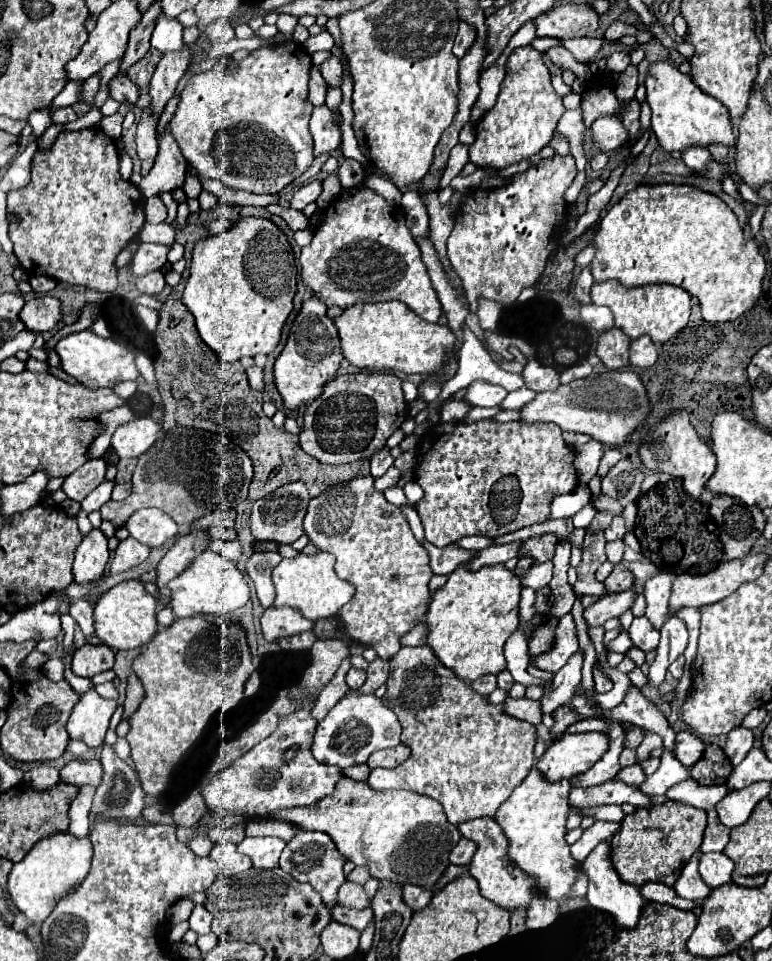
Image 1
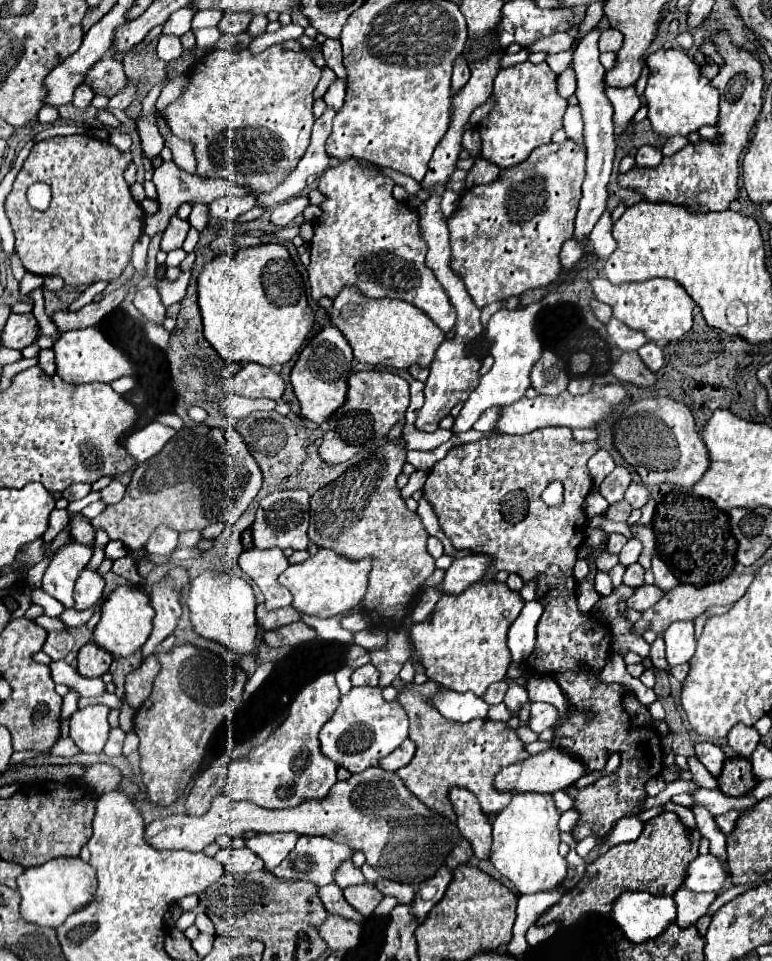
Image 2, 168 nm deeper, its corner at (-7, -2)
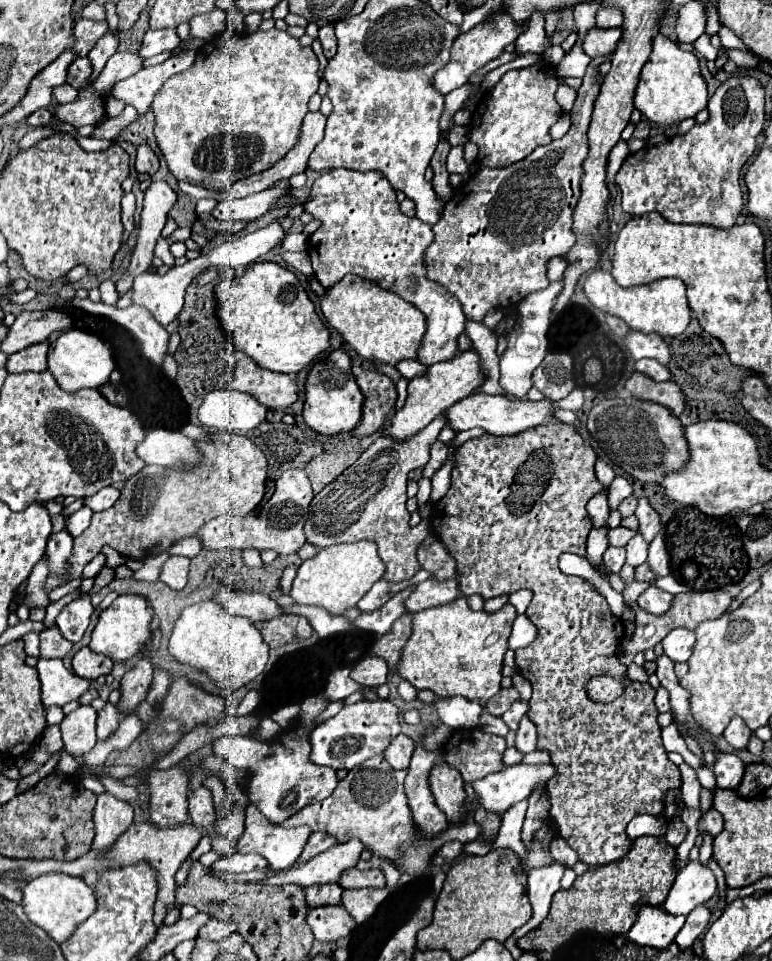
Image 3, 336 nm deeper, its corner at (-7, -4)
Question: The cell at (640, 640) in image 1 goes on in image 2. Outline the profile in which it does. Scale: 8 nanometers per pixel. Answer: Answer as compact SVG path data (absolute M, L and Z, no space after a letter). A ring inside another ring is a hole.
M661 634L657 636L657 640L651 644L651 652L649 652L649 658L653 660L653 666L655 668L667 668L667 662L665 662L665 644L663 644L663 638Z

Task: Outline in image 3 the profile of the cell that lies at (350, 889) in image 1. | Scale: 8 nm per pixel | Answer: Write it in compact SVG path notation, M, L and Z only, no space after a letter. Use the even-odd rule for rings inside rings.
M361 888L361 890L343 890L341 904L353 916L357 924L363 924L375 914L379 904L389 896L387 888Z

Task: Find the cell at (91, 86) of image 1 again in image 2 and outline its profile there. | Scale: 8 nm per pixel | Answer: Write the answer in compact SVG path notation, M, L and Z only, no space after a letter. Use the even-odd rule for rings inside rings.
M81 84L81 86L77 86L77 90L75 90L73 106L85 110L85 108L91 106L91 100L93 100L93 98L95 98L95 92L93 92L91 88L87 88L87 84Z

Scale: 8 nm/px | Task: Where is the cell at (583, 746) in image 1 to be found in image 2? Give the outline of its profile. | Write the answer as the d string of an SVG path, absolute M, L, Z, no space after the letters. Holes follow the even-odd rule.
M549 748L541 754L535 754L523 762L511 764L507 768L503 768L497 778L495 778L495 788L497 790L517 790L517 792L557 792L563 790L567 786L571 786L575 780L579 780L581 776L587 774L587 766L583 766L583 762L579 758L575 758L571 752L567 750L559 750L559 748Z

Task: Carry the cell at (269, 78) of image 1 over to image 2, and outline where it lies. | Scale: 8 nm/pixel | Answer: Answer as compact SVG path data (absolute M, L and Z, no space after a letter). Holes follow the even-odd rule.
M279 44L267 48L259 56L253 56L249 50L233 52L217 48L195 64L187 90L163 110L163 116L169 118L171 132L193 146L199 176L227 178L237 186L251 186L253 194L265 194L275 190L307 152L315 122L313 90L319 76L321 68L315 66L305 52L283 50Z

